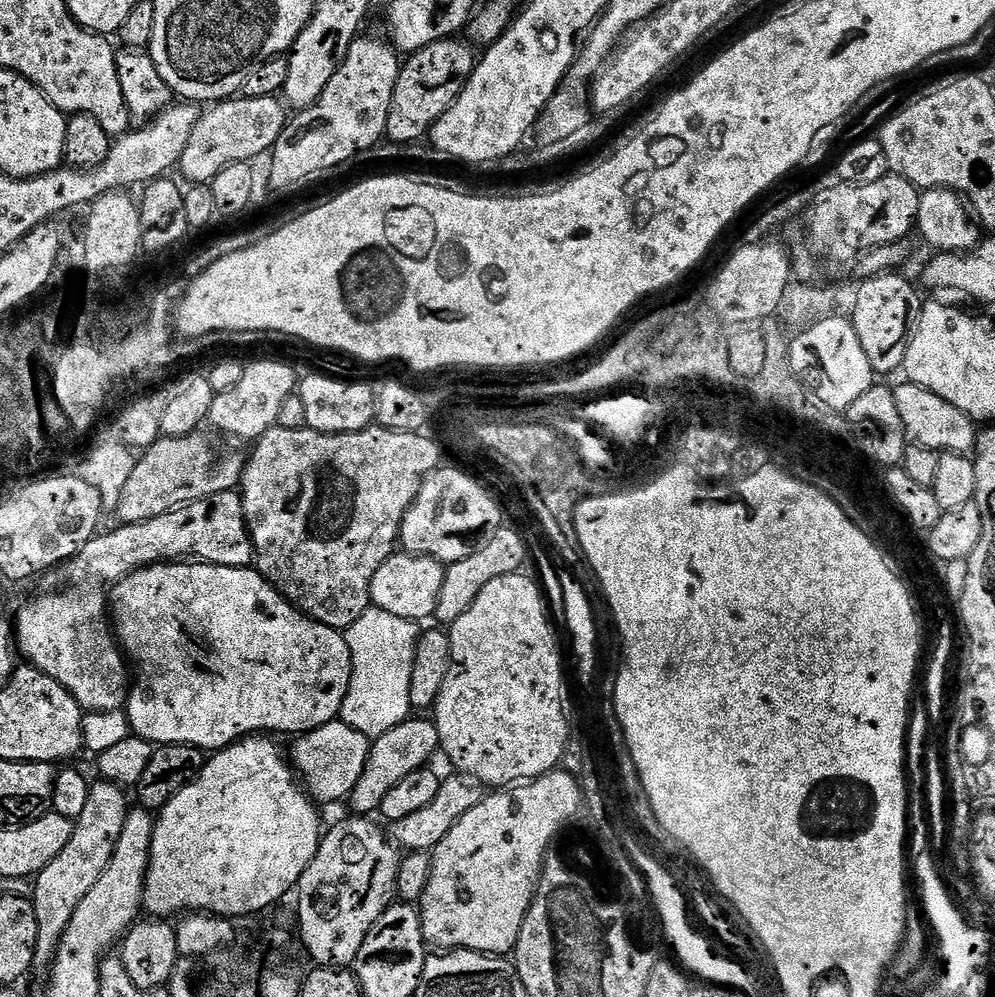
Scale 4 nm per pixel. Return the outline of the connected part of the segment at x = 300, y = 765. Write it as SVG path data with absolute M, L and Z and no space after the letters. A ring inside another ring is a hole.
M337 718L326 722L321 728L297 735L290 748L290 760L302 781L309 797L317 805L336 804L339 800L347 801L351 797L354 786L358 786L358 778L366 770L368 755L372 749L372 740L366 734L346 726Z

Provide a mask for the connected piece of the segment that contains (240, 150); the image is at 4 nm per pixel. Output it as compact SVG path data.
M241 95L213 103L199 113L194 134L182 150L178 172L189 181L189 185L208 184L216 177L218 170L226 170L228 164L256 162L260 155L271 153L277 138L286 123L286 108L276 96L250 98Z

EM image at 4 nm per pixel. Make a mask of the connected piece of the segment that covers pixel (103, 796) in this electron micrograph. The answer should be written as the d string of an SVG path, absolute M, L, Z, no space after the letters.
M115 782L99 783L92 784L90 799L82 809L80 819L73 823L66 850L35 877L31 901L38 918L37 969L47 969L56 959L56 948L62 942L62 934L66 934L66 926L70 926L70 918L74 918L74 910L78 910L78 902L90 894L90 886L94 886L102 870L106 870L114 846L118 846L118 834L122 834L122 826L126 826L130 803L124 797L125 789Z

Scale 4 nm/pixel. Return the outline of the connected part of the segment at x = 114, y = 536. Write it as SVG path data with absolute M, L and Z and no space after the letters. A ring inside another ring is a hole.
M236 490L207 496L206 499L196 500L193 504L184 504L172 512L162 514L158 518L150 518L146 522L121 523L119 527L113 532L101 531L93 536L90 542L86 542L83 550L71 561L70 567L74 575L85 576L88 580L105 580L105 585L111 586L138 568L148 568L161 562L203 562L231 568L247 568L254 560L252 537L248 534L244 507L239 491Z

